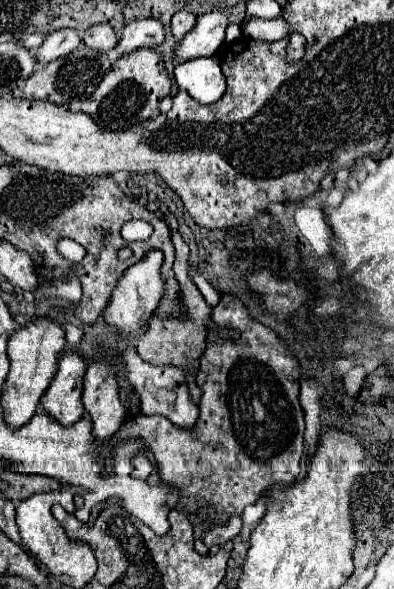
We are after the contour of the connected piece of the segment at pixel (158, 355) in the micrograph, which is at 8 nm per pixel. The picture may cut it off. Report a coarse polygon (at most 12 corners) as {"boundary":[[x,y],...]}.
{"boundary":[[176,230],[174,274],[182,318],[152,316],[136,344],[154,366],[200,368],[212,308],[188,276],[188,244]]}

